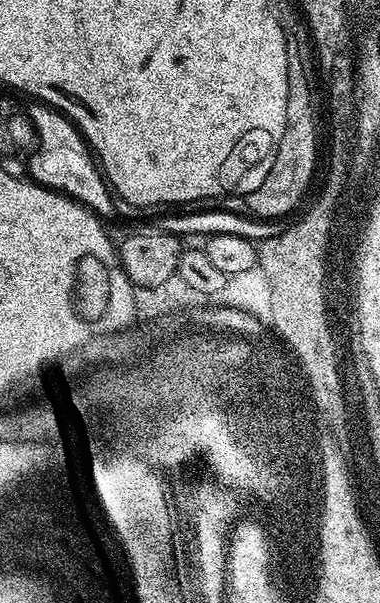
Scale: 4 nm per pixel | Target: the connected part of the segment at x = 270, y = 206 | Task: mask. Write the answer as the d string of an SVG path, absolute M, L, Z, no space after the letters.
M293 50L288 54L288 94L286 95L286 127L282 131L282 139L276 148L276 156L272 158L270 171L262 179L262 187L249 190L252 197L248 196L248 207L245 214L251 215L256 219L280 219L285 215L291 214L297 206L305 200L304 192L307 191L308 185L313 184L313 179L309 174L312 169L313 155L313 132L311 110L308 105L308 91L305 89L304 73L300 73L300 62L297 60L297 51Z

